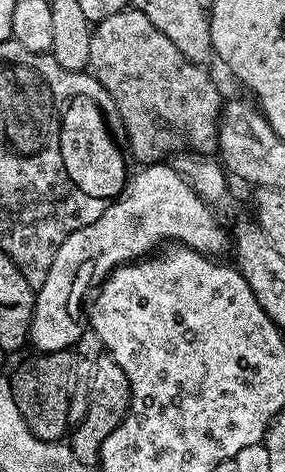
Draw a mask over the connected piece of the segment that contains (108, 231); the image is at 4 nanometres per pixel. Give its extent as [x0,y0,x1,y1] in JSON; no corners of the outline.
[29,163,227,355]

